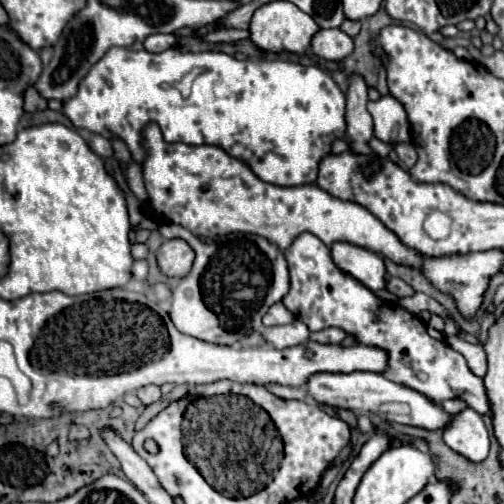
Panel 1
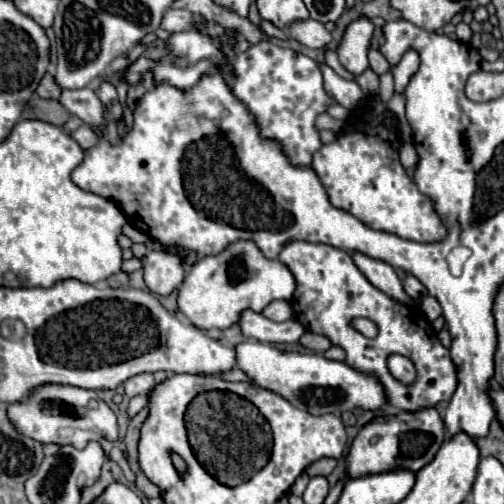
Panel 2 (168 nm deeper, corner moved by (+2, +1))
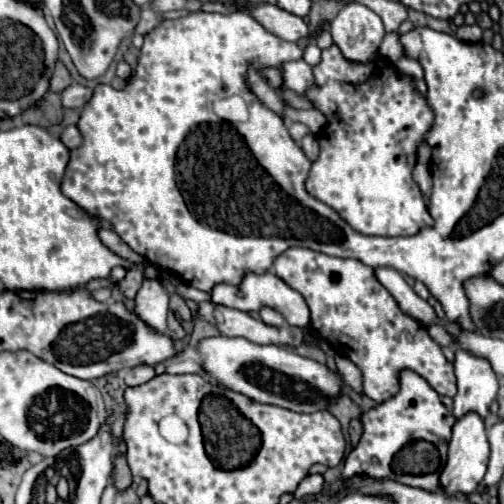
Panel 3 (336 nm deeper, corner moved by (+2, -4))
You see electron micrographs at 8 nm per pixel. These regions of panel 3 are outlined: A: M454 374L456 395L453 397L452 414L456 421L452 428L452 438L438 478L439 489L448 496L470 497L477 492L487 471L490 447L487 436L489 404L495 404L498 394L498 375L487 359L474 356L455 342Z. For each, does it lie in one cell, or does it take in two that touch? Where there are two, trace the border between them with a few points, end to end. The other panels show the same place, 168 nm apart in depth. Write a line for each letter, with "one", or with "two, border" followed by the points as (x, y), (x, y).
A: two, border (456, 419), (468, 411), (475, 411), (485, 421)

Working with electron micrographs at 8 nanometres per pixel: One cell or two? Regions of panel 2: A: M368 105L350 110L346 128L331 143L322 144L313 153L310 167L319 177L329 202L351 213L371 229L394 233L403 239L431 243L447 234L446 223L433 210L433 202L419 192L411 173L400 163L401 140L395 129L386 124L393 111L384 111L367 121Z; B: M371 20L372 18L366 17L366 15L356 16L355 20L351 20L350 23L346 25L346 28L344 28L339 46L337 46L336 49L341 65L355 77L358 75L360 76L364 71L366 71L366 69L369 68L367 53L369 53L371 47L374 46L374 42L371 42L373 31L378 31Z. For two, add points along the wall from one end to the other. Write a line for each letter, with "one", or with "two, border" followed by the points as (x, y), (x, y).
A: one
B: one

